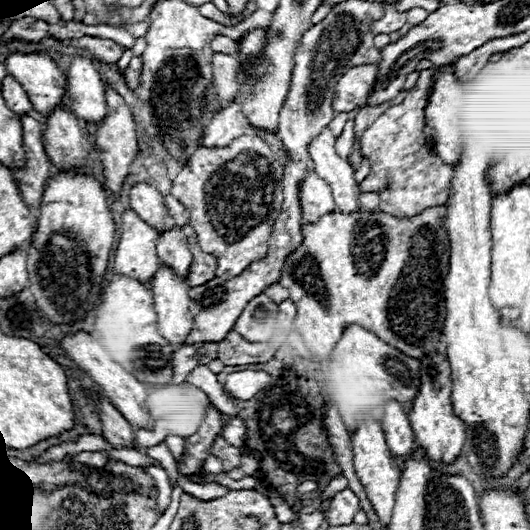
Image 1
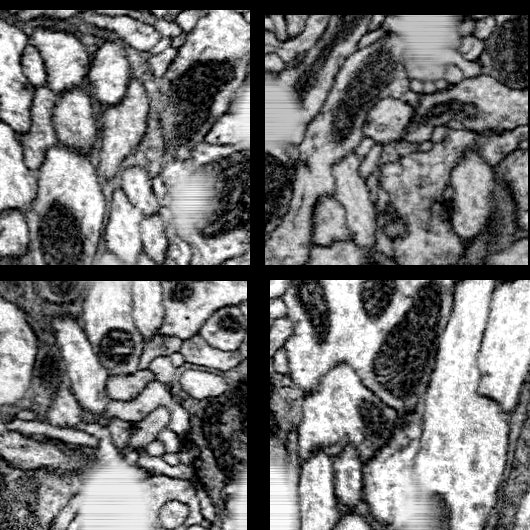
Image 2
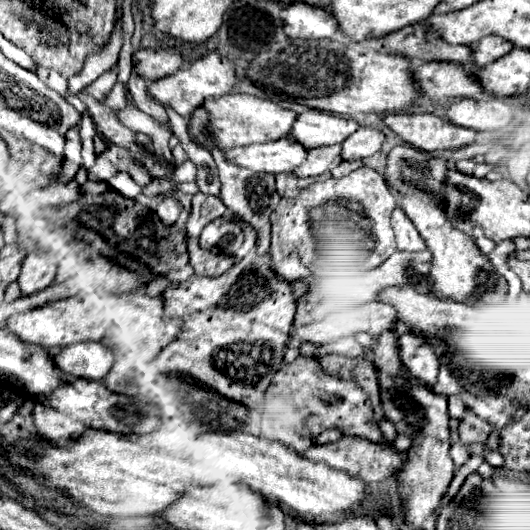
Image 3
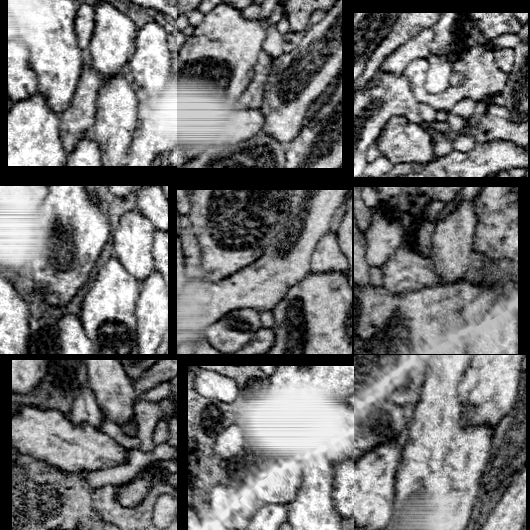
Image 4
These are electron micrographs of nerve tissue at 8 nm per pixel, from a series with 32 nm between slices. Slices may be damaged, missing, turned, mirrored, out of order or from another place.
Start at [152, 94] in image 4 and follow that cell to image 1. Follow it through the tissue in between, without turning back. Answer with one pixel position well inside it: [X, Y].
[85, 97]

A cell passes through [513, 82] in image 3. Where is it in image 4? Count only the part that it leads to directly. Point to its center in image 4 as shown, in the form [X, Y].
[114, 41]

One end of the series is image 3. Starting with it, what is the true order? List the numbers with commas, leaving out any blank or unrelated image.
3, 1, 2, 4

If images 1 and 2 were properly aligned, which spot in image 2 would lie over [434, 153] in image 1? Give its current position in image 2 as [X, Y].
[449, 216]

